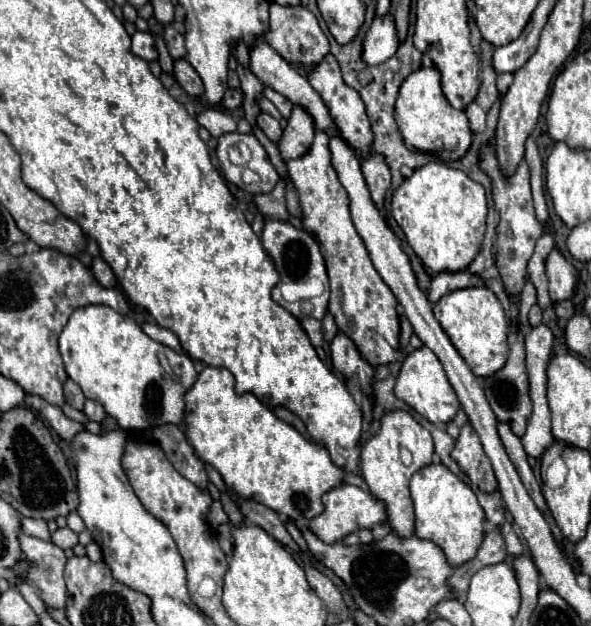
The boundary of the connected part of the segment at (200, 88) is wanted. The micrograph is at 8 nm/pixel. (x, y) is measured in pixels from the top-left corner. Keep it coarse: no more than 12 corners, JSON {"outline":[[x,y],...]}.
{"outline":[[186,59],[174,61],[174,75],[188,95],[204,93],[200,75]]}

